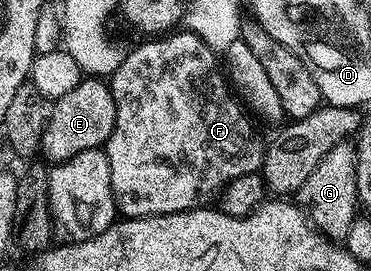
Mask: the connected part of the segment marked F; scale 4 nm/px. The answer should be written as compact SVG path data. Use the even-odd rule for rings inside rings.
M173 31L168 35L158 36L156 39L142 40L145 42L138 49L133 49L130 53L126 52L122 56L121 65L111 75L111 88L117 110L115 111L115 127L103 148L107 155L107 163L111 163L113 202L117 205L118 214L125 219L130 217L158 217L164 213L178 213L188 209L204 209L212 206L218 200L219 194L225 186L235 179L239 179L239 175L258 172L264 163L267 141L257 134L257 129L253 126L254 118L246 112L242 102L235 96L234 90L227 84L227 77L222 66L221 69L217 66L218 54L214 53L211 47L207 47L207 43L203 43L203 39L196 33L192 31L177 32Z

